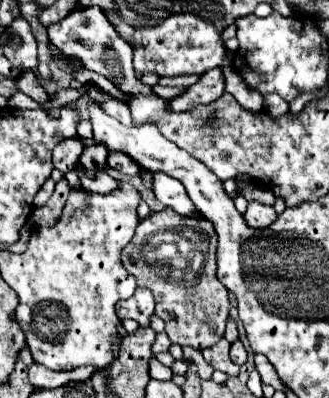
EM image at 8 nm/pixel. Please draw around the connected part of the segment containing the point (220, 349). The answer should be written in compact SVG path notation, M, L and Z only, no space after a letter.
M221 337L213 347L203 349L203 357L213 369L223 371L227 375L239 375L239 365L235 365L229 359L229 347L231 347L231 343L225 337Z

